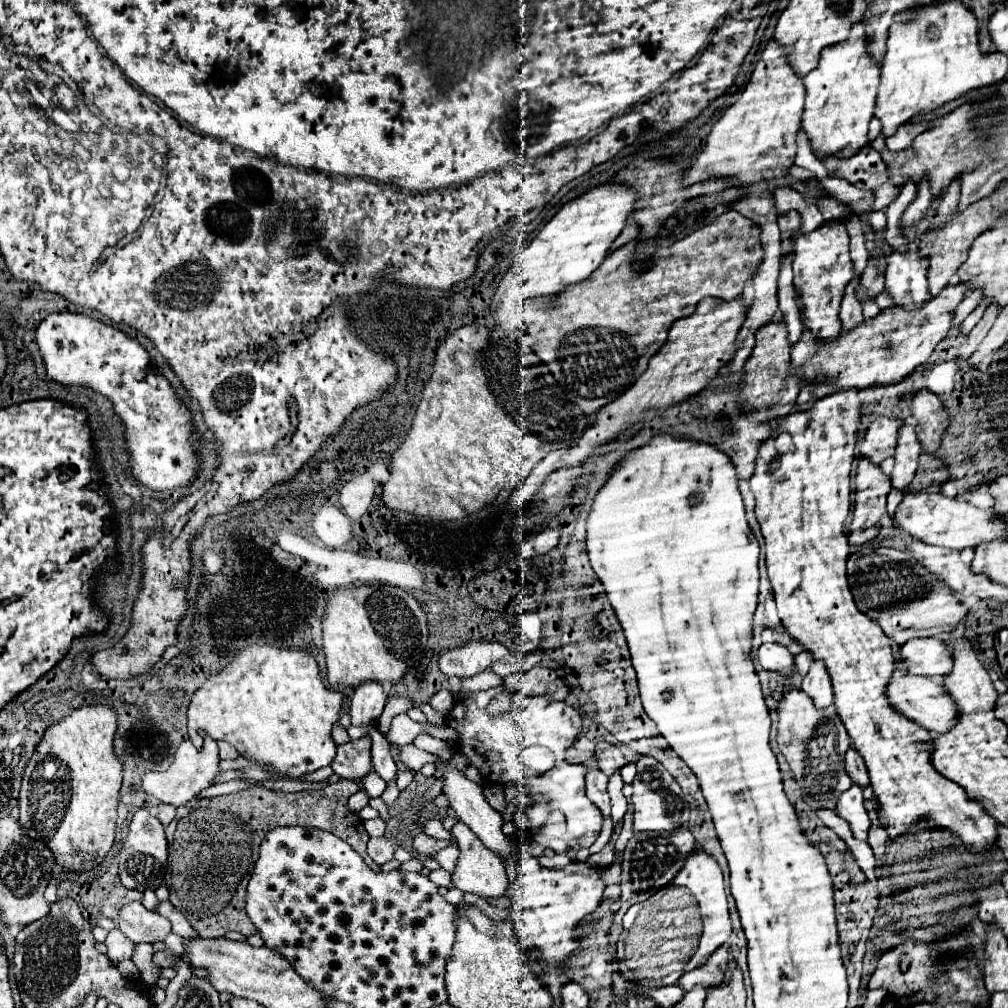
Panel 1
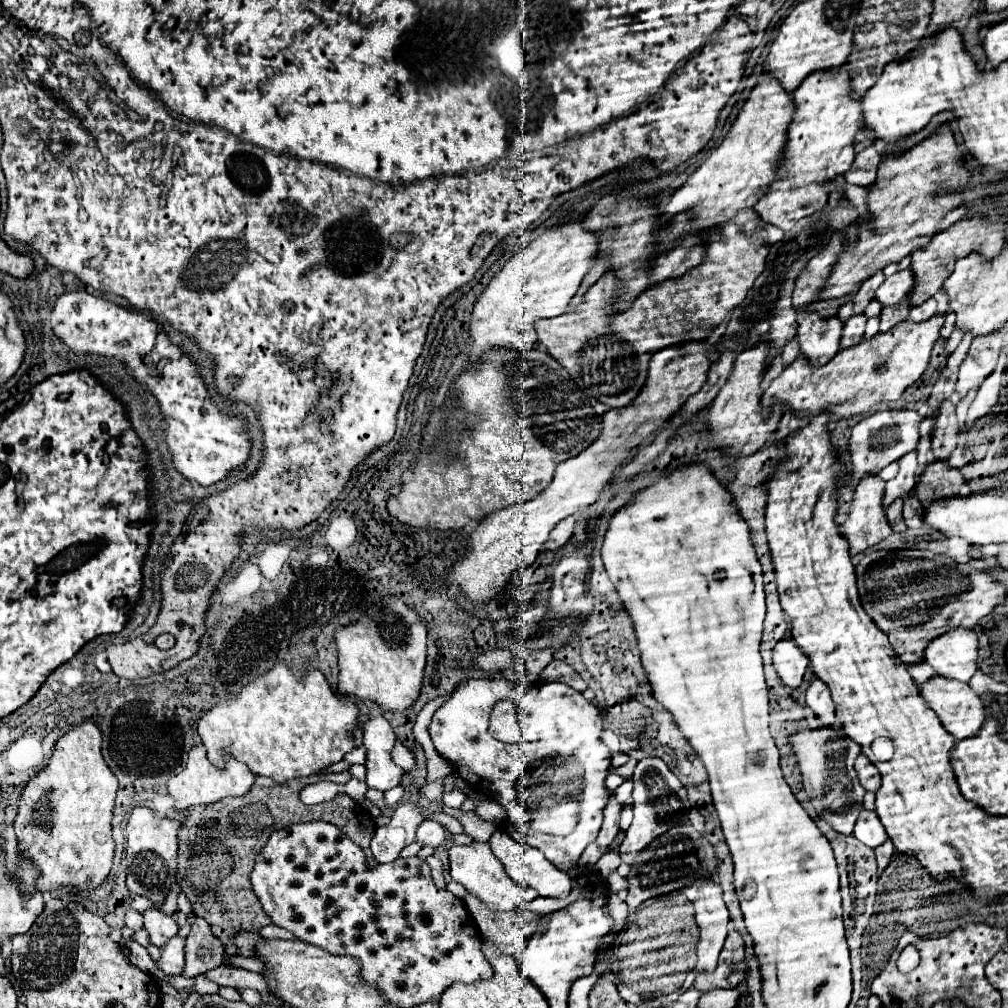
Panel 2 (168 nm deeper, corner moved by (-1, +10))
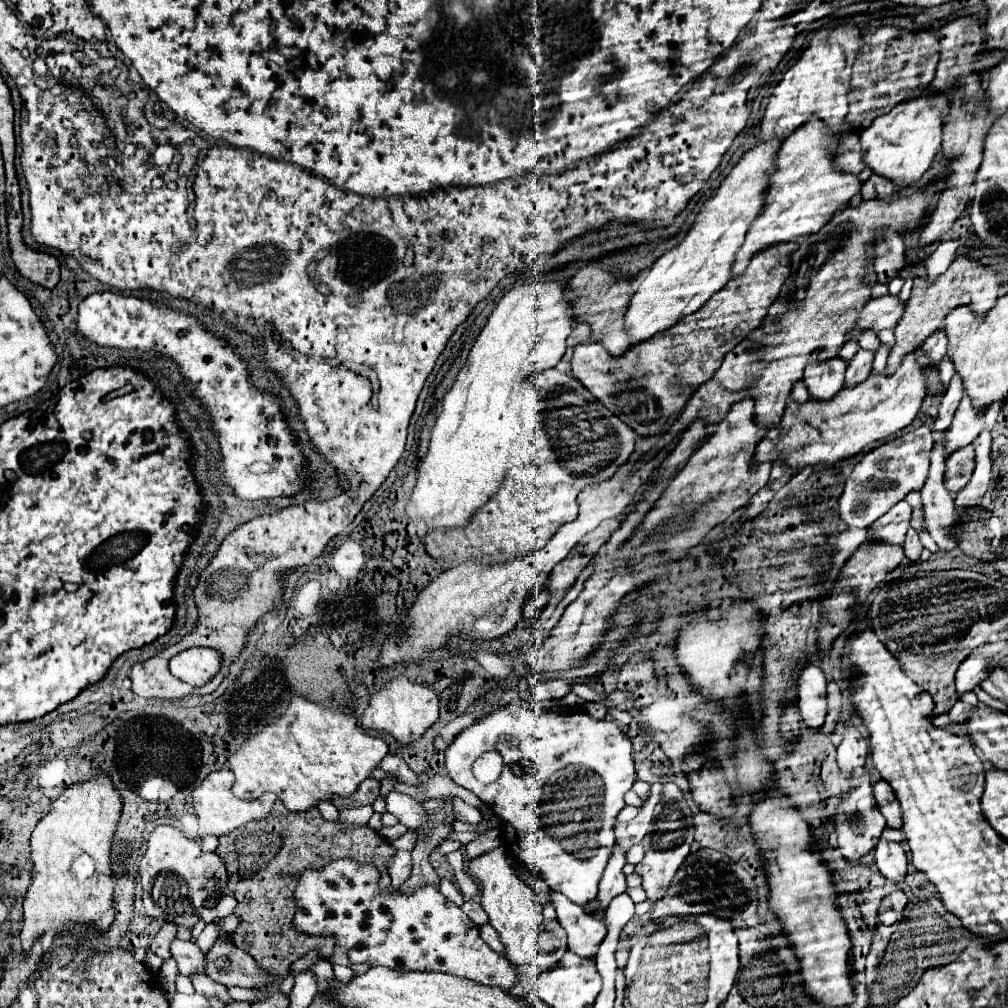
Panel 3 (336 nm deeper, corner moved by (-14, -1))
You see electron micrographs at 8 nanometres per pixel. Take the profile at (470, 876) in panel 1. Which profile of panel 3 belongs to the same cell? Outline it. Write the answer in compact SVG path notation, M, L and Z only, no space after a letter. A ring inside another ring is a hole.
M499 846L495 850L489 850L473 860L467 862L467 874L479 884L481 888L481 906L489 916L489 924L499 932L501 942L507 948L507 958L513 964L527 964L527 956L521 952L521 940L523 936L537 928L543 922L541 904L537 902L535 892L529 888L527 882L519 880L517 872L513 870L513 856L507 852L507 848Z

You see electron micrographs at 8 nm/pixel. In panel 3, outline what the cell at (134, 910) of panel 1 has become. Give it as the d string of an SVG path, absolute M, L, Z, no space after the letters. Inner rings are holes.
M175 938L171 942L171 956L177 960L177 968L185 976L205 970L205 954L201 954L201 950L193 942Z

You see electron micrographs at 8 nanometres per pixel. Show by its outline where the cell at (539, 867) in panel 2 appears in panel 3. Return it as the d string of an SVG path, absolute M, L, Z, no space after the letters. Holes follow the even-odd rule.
M549 890L549 902L557 910L557 920L567 932L569 950L577 956L589 958L597 954L597 946L603 942L607 928L599 918L589 916L579 904L567 900L561 892Z

